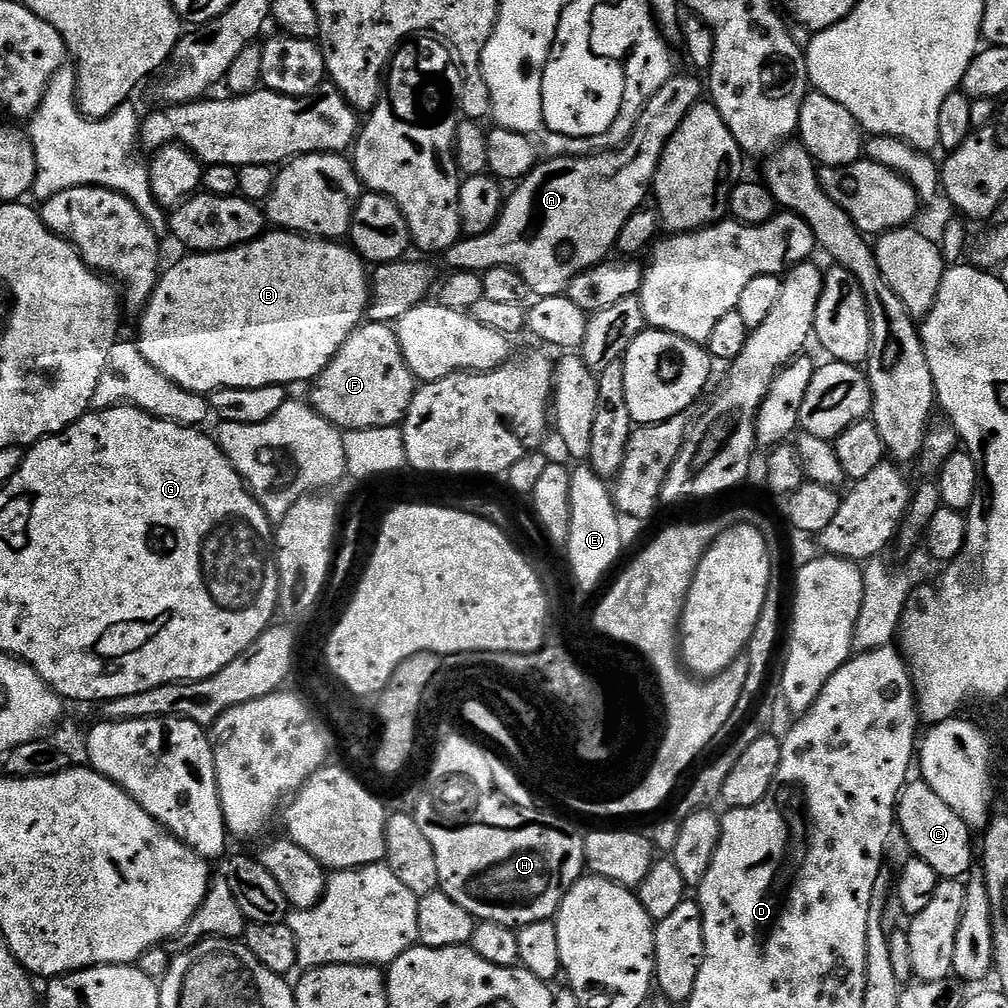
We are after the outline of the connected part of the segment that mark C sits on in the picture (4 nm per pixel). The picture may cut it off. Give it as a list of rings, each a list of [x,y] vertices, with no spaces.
[[[916,778],[904,785],[896,805],[896,823],[899,835],[901,832],[905,842],[912,847],[911,855],[922,858],[922,862],[931,866],[941,878],[960,880],[973,871],[973,833],[966,822],[962,822],[962,818],[958,818],[958,814],[954,814],[954,810],[950,810],[950,806],[946,806],[946,802],[942,802],[942,798],[938,798],[938,794],[934,794],[934,790],[930,790],[923,779]]]

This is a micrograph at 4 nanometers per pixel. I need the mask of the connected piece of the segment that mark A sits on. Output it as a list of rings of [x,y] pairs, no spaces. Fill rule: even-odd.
[[[674,74],[669,80],[664,83],[662,90],[658,90],[658,94],[654,94],[646,102],[646,106],[642,110],[642,114],[638,118],[638,122],[634,126],[634,130],[630,134],[630,138],[620,147],[611,150],[601,150],[592,153],[591,156],[557,156],[555,158],[548,158],[548,161],[537,163],[536,169],[525,176],[523,180],[515,185],[516,188],[512,193],[507,193],[506,199],[503,201],[500,209],[500,214],[497,216],[492,228],[486,230],[486,234],[481,236],[464,236],[457,240],[454,246],[450,246],[446,253],[448,259],[449,269],[457,272],[478,272],[485,273],[492,268],[513,268],[516,273],[521,276],[526,282],[529,293],[535,294],[537,297],[541,296],[558,296],[567,293],[568,284],[575,276],[582,274],[582,270],[586,270],[590,266],[600,263],[609,255],[611,248],[617,247],[620,235],[622,234],[622,226],[626,226],[626,222],[635,214],[639,208],[645,207],[647,198],[649,199],[652,192],[652,180],[656,177],[658,170],[658,162],[660,155],[666,150],[666,142],[674,134],[674,130],[678,130],[678,126],[682,126],[682,118],[686,118],[686,114],[690,114],[690,110],[694,105],[701,103],[702,100],[702,84],[695,80],[692,76],[680,76]]]

